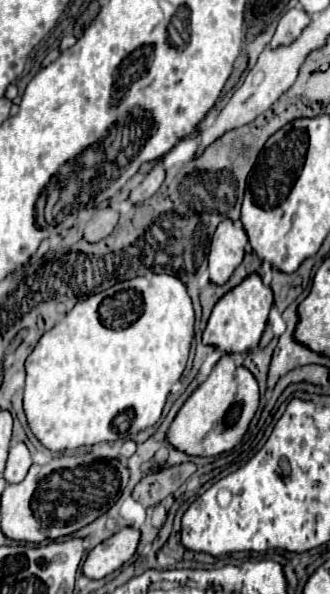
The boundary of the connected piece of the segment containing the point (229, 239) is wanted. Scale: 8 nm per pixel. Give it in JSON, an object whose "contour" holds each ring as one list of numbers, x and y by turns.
{"contour":[[230,219,218,225,208,255,208,271,214,285,224,285,230,279,234,269,244,259,246,243,248,237,240,225,234,225]]}

